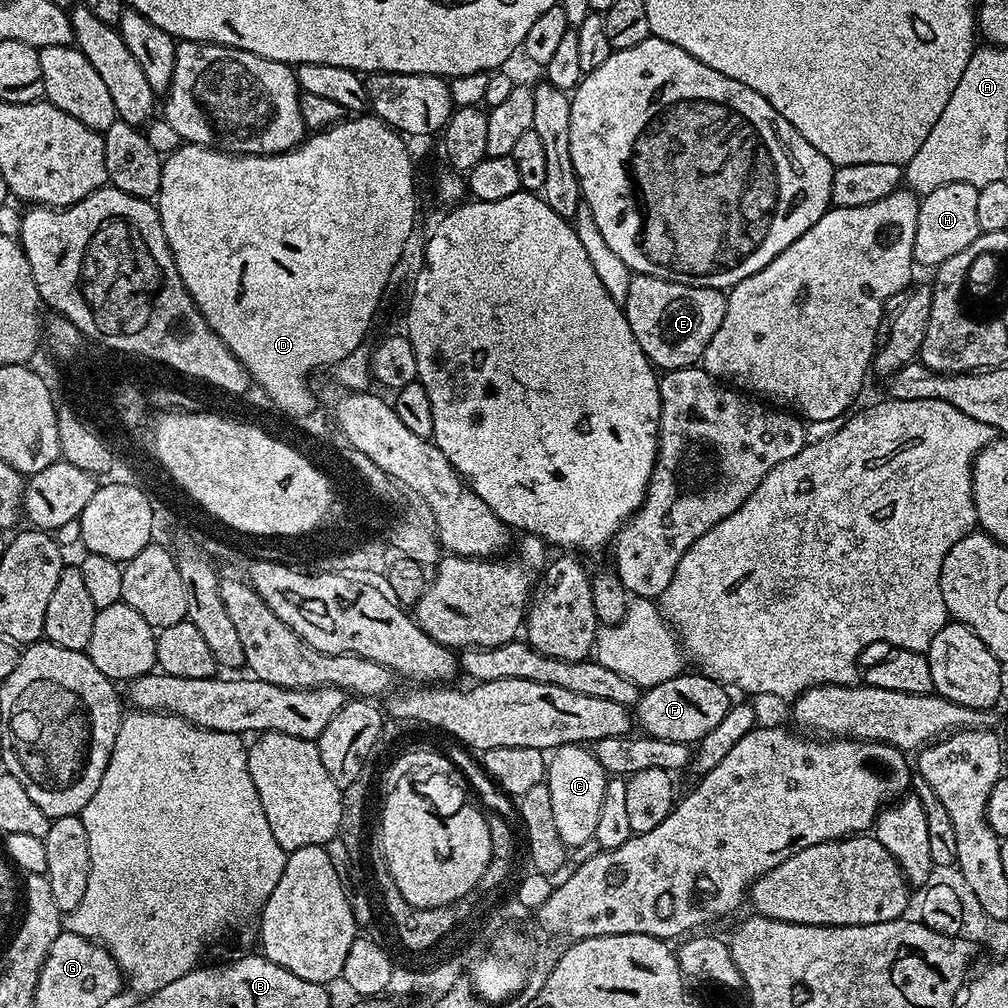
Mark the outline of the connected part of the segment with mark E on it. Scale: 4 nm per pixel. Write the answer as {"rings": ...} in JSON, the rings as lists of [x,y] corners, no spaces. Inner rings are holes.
{"rings":[[[633,275],[622,302],[624,317],[648,359],[660,370],[699,365],[704,351],[726,318],[728,297],[721,289],[686,286],[653,276]]]}

